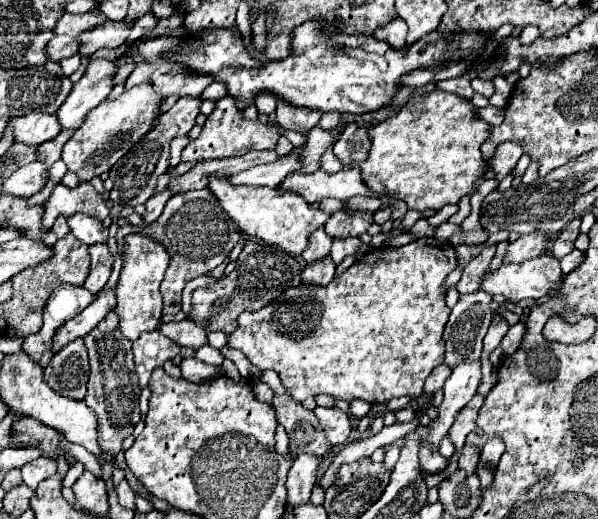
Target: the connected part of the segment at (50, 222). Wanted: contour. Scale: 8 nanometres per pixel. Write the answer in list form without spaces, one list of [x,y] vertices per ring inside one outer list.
[[[84,182],[78,188],[66,188],[64,184],[56,184],[50,198],[44,202],[42,224],[46,230],[52,230],[58,216],[72,216],[78,212],[104,220],[108,218],[110,208],[106,206],[104,196],[98,194],[90,182]]]

